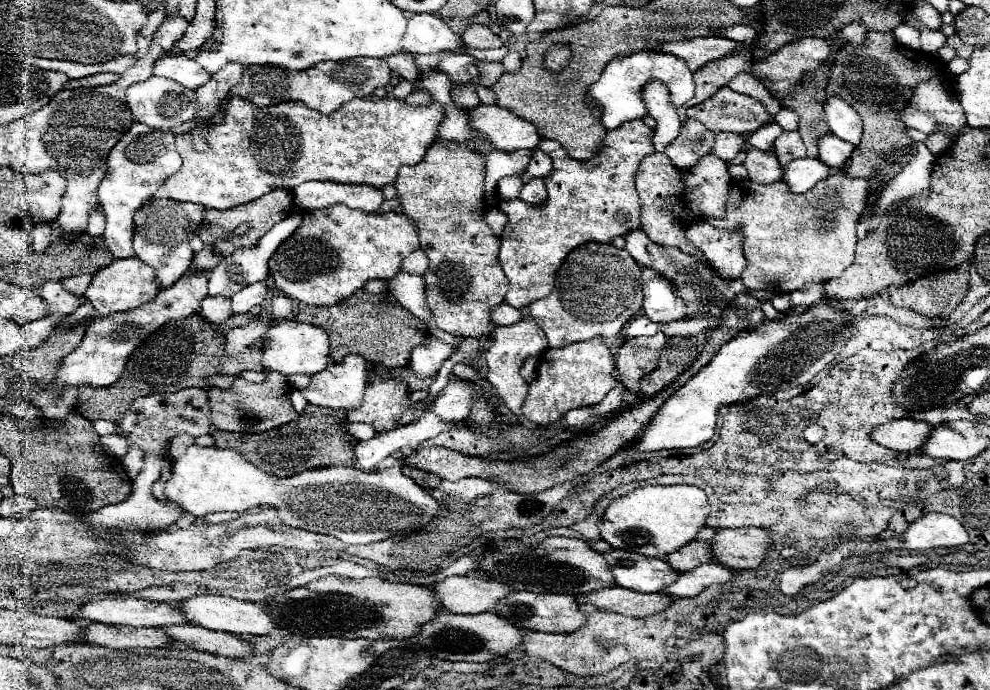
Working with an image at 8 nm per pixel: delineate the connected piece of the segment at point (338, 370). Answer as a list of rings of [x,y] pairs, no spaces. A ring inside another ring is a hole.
[[[347,355],[343,363],[329,365],[325,371],[313,375],[311,385],[301,389],[301,395],[311,405],[353,411],[363,403],[369,369],[371,367],[367,361],[363,361],[359,355]]]

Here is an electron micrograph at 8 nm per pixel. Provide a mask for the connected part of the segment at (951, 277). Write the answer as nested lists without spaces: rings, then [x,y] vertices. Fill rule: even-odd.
[[[961,263],[953,271],[943,271],[937,275],[929,275],[925,279],[919,279],[917,283],[911,283],[909,287],[889,287],[889,299],[895,307],[913,309],[925,317],[949,317],[955,307],[963,301],[969,285],[969,263]]]

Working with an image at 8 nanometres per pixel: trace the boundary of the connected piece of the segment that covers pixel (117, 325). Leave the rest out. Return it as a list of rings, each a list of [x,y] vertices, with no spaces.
[[[189,269],[173,287],[161,289],[155,303],[149,303],[149,307],[139,307],[137,311],[127,311],[121,315],[109,315],[109,319],[95,319],[85,327],[85,335],[79,347],[63,359],[63,365],[59,367],[55,381],[63,381],[73,387],[79,385],[109,387],[121,377],[131,351],[139,347],[139,343],[147,335],[151,335],[169,321],[197,315],[201,301],[205,297],[207,297],[207,271]]]

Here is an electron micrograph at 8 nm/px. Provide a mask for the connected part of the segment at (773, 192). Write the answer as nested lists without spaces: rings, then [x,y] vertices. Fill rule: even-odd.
[[[843,171],[819,181],[807,193],[797,195],[785,187],[785,181],[775,181],[771,185],[761,185],[751,179],[731,181],[729,199],[725,205],[725,215],[721,219],[707,219],[713,227],[725,231],[741,231],[743,235],[743,253],[747,259],[747,269],[741,279],[747,289],[769,289],[791,293],[801,289],[805,283],[823,283],[839,277],[853,261],[855,255],[855,229],[867,205],[867,187],[865,179],[849,179]]]

